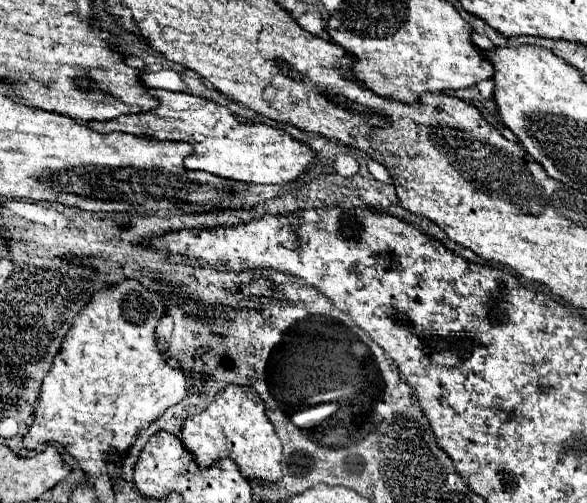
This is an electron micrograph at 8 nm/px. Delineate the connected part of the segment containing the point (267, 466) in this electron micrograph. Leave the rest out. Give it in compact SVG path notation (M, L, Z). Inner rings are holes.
M226 386L202 414L190 416L182 422L180 440L184 448L194 454L200 468L208 468L212 466L212 462L230 458L238 466L240 474L244 474L244 478L248 480L278 484L278 480L282 478L282 442L264 412L262 398L248 386Z

